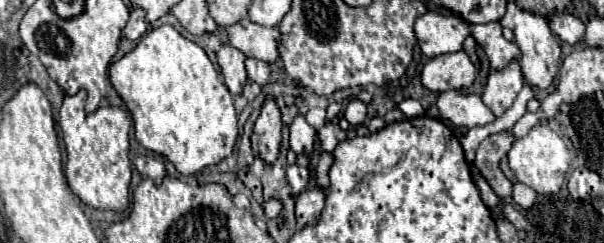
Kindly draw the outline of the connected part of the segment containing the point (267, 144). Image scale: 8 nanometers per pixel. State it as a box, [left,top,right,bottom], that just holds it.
[251,97,281,163]

